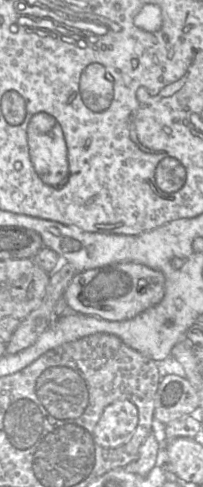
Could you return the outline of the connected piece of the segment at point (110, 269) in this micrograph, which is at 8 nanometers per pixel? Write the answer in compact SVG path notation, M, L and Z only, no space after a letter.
M120 262L76 272L63 299L69 311L97 316L109 321L128 320L158 304L165 294L162 272L134 262Z

